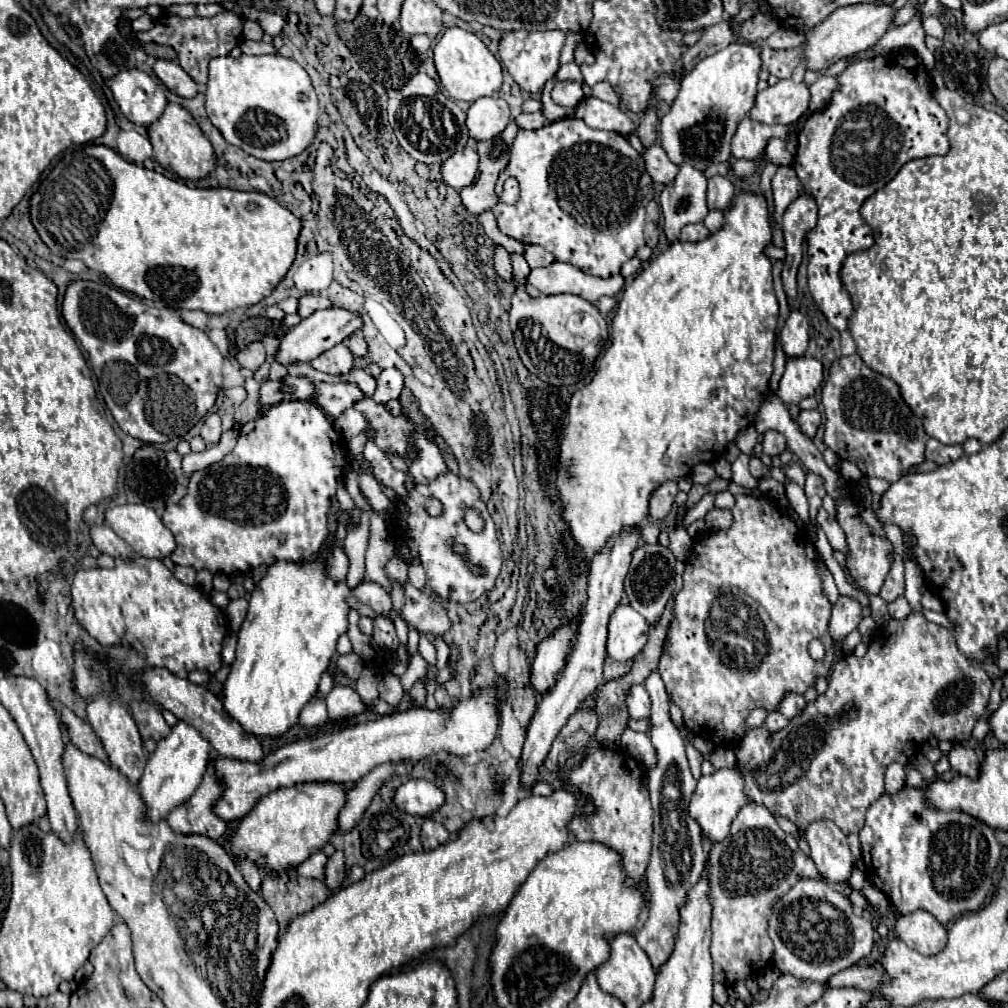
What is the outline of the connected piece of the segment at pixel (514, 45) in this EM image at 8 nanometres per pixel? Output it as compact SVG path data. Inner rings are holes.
M551 29L551 31L505 31L499 41L499 57L501 63L507 67L509 75L515 83L525 89L527 93L537 93L543 89L545 81L555 77L559 69L559 53L565 45L565 31Z

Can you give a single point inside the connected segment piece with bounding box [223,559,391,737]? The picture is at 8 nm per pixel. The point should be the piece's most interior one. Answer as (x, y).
(296, 613)

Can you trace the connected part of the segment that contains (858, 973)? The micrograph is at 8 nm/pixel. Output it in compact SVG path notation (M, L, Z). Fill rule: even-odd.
M871 959L859 961L859 965L853 965L851 969L843 969L843 973L835 973L835 977L829 977L825 987L855 987L855 989L875 989L885 979L885 973L881 967L875 967Z

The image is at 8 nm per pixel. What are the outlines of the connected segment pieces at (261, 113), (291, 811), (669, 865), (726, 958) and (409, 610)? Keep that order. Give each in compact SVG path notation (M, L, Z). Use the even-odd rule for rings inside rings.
M277 55L215 57L209 63L207 117L221 135L263 161L283 161L309 147L317 133L319 104L307 71L293 59Z
M299 783L263 797L237 825L231 839L231 853L253 859L259 867L281 873L309 859L337 831L337 817L347 801L347 787L339 783Z
M651 671L647 681L643 683L651 703L651 741L657 751L657 767L647 771L647 787L651 793L651 803L655 811L653 823L653 853L647 869L647 885L649 885L649 917L643 929L637 933L639 947L647 953L655 971L659 965L667 961L671 949L675 949L675 933L679 929L679 909L687 903L687 891L699 881L705 867L705 851L701 843L701 829L691 819L687 807L689 799L695 791L697 781L689 771L689 763L685 757L685 745L679 735L679 729L673 725L669 717L669 697L663 685L663 679L657 671Z
M747 803L739 811L739 815L731 823L731 831L725 841L713 843L707 859L707 879L711 881L711 955L713 955L713 971L715 981L723 985L733 985L735 981L745 981L749 977L759 975L763 969L771 965L773 957L773 941L767 933L767 917L771 915L773 905L799 881L805 877L819 879L819 871L815 863L799 849L797 839L787 835L775 821L773 813L759 803Z
M409 581L404 589L406 601L401 615L409 625L413 625L421 635L441 635L449 629L449 617L437 599L429 599L429 595L415 589Z

